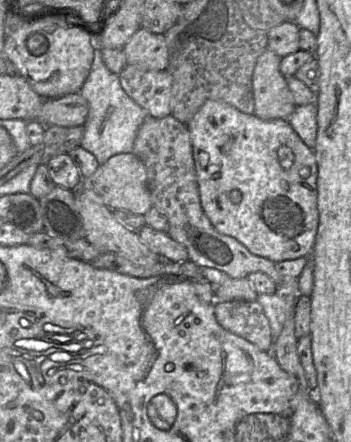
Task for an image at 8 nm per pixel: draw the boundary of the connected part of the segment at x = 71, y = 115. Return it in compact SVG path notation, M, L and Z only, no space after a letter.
M78 92L56 99L44 99L38 121L45 126L83 126L89 112L87 100Z

